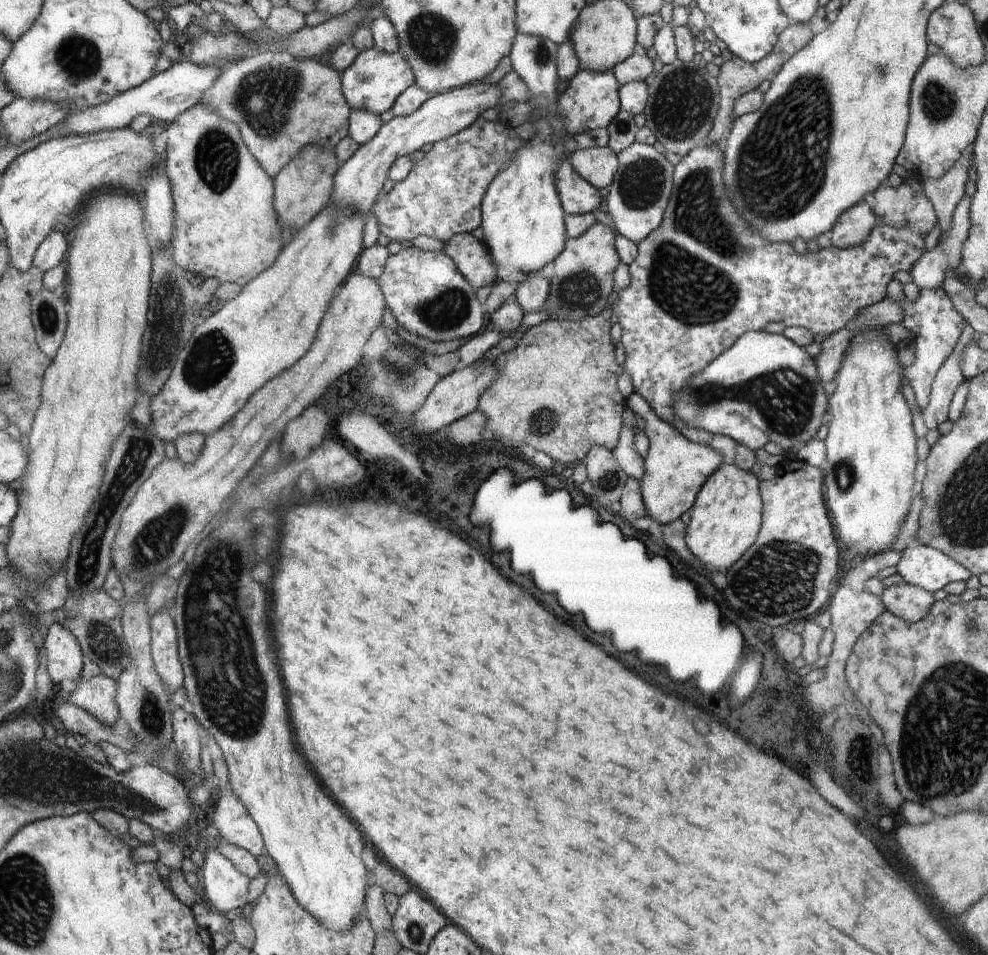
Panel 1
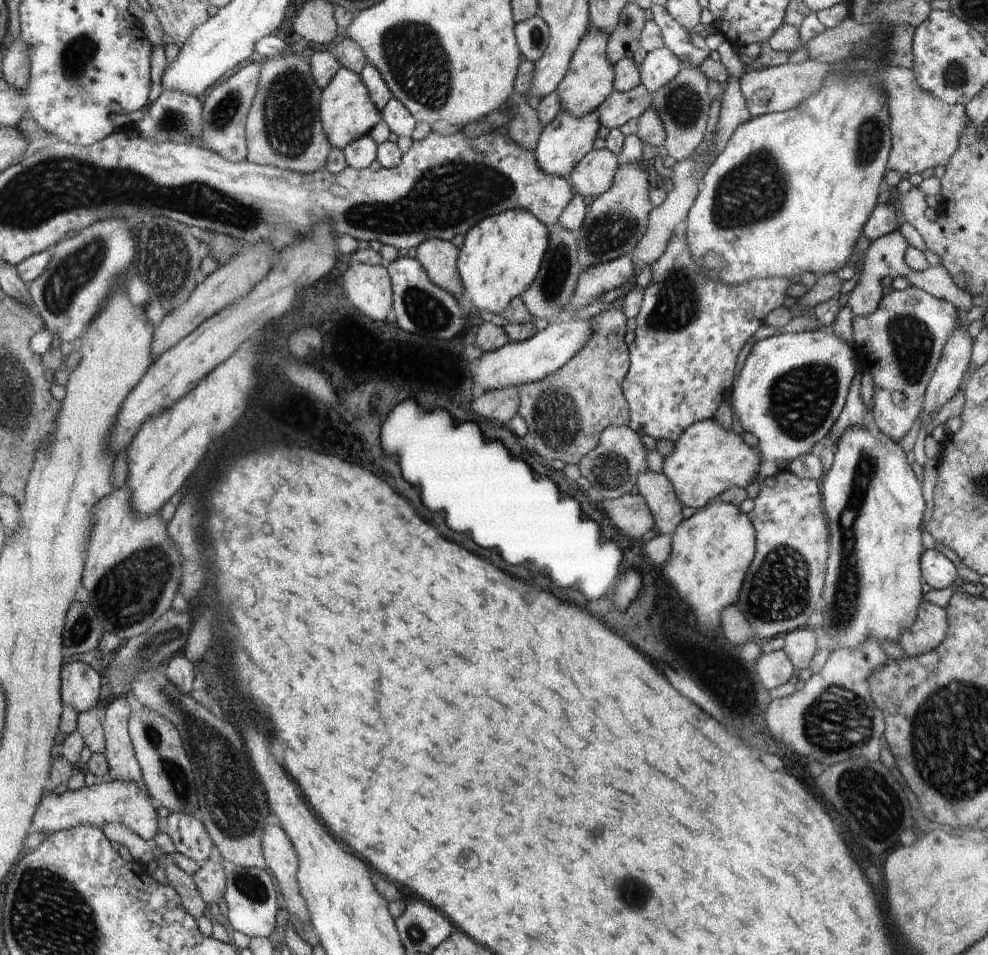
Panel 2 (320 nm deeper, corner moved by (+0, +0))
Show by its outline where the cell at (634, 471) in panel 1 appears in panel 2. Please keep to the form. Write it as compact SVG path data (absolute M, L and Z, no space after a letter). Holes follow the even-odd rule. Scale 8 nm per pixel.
M644 470L637 477L639 495L646 500L646 505L652 514L654 524L661 533L672 535L678 524L683 522L682 504L666 476L656 474L652 470Z

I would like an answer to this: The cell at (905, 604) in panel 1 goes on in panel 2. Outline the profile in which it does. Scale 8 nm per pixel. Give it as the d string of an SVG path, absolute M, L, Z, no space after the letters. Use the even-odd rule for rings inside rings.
M923 600L915 623L900 634L899 644L908 657L932 652L945 639L948 627L945 609Z

